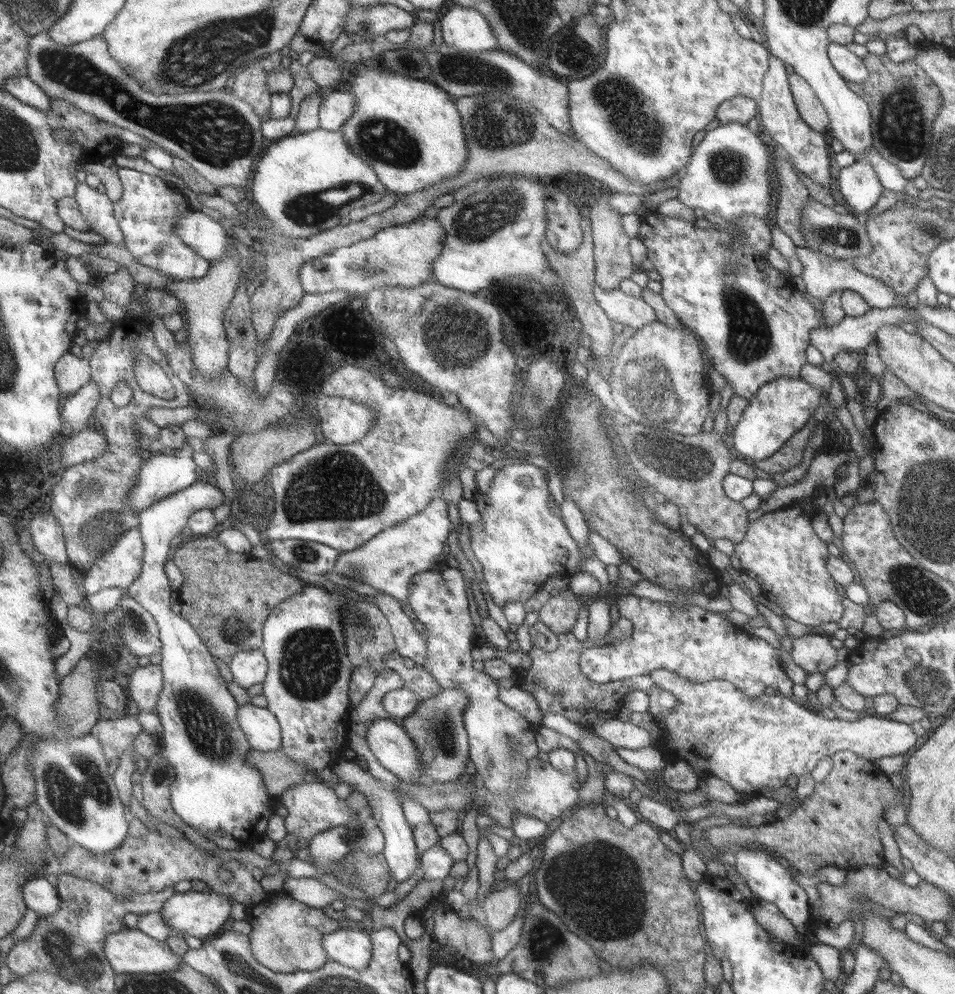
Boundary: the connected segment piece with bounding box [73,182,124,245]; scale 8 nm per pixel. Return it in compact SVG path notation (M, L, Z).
M77 182L73 197L77 200L79 211L85 216L92 231L104 236L108 243L124 243L123 232L113 213L116 204L113 200L91 188L86 182Z

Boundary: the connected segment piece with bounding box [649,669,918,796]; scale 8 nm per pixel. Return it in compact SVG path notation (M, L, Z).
M664 669L652 671L649 675L654 684L671 692L678 699L679 704L674 707L671 715L665 716L662 720L654 718L661 729L660 736L664 738L666 763L685 760L700 781L708 778L709 775L719 778L728 782L728 785L742 796L754 794L758 790L776 792L776 789L786 784L790 776L800 777L802 774L812 772L812 768L824 756L832 757L836 752L855 752L874 763L878 758L904 755L918 740L909 724L886 719L884 716L877 716L871 712L863 713L863 716L856 722L848 722L839 718L828 719L821 713L808 710L801 702L797 704L786 695L777 696L772 692L767 692L756 698L746 696L727 680L709 680L696 684L675 672Z

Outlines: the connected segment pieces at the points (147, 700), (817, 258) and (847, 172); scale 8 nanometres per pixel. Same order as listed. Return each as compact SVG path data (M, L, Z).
M149 663L136 667L125 687L129 697L138 705L139 712L156 712L158 697L163 687L161 666Z
M804 247L796 249L796 256L803 264L803 273L798 278L804 292L812 295L816 300L825 302L831 297L832 293L853 290L860 293L860 296L867 300L868 306L876 309L886 309L898 307L895 290L885 282L864 274L854 268L854 265L848 260L830 258L821 252L810 250Z
M864 161L855 162L838 172L838 186L854 215L869 211L881 197L883 186L874 167Z

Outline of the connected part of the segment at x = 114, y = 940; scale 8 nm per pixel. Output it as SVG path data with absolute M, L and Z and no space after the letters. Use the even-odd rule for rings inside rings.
M124 928L108 935L103 949L116 974L170 972L183 961L166 941L154 940L140 929Z

